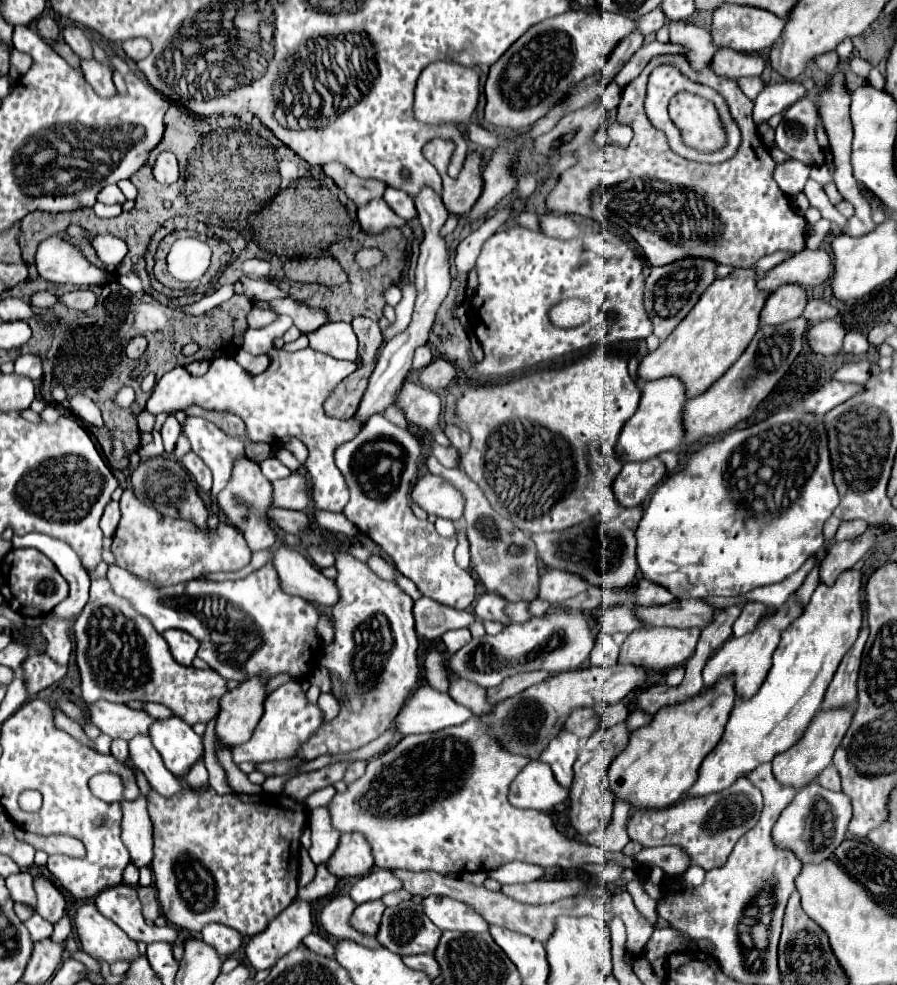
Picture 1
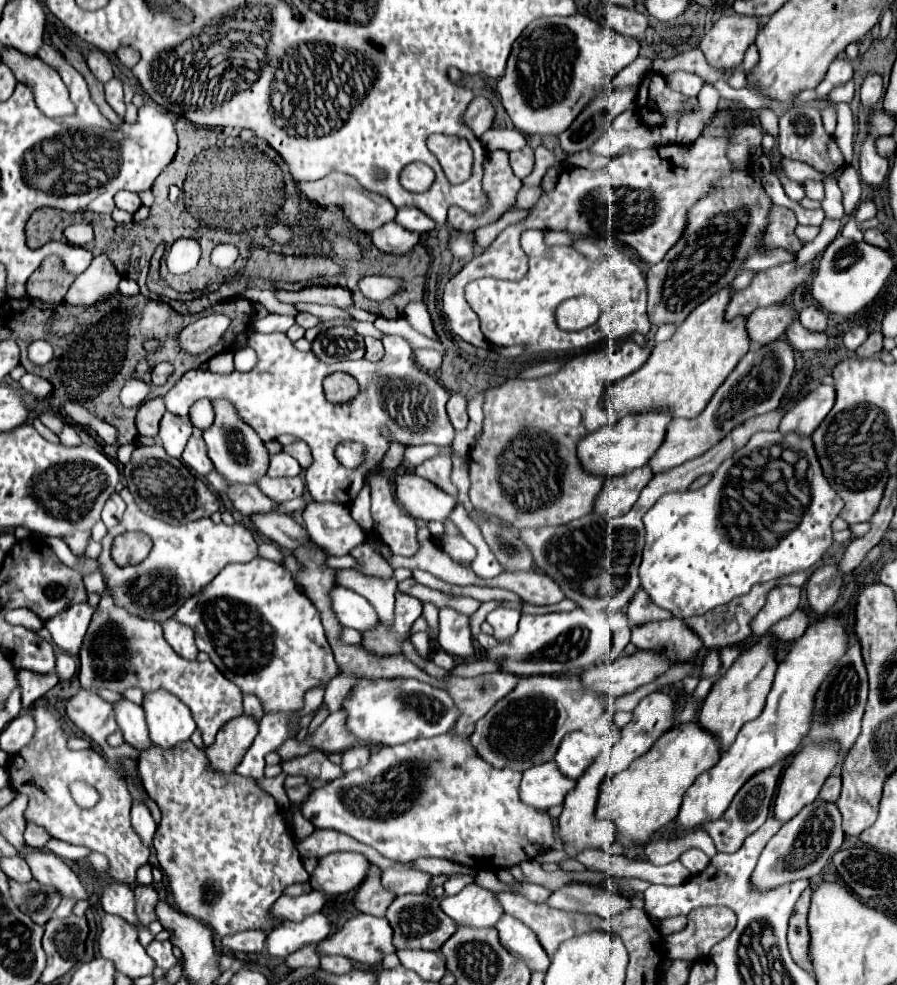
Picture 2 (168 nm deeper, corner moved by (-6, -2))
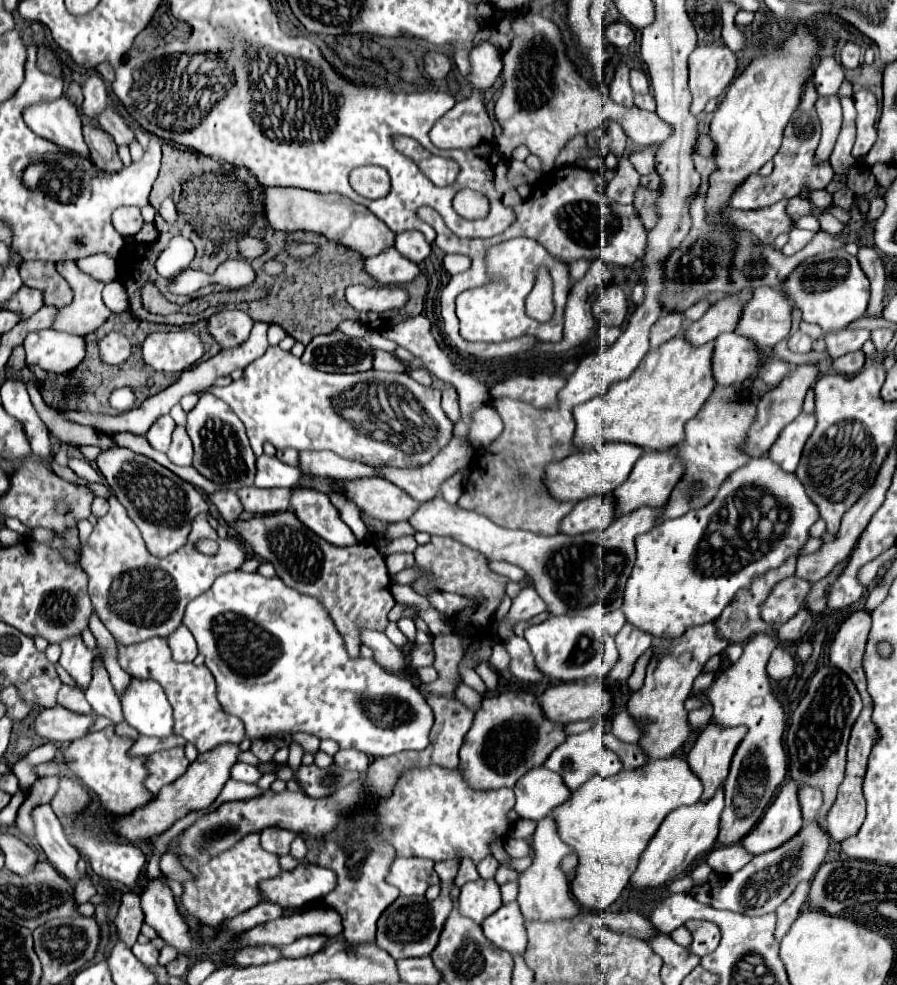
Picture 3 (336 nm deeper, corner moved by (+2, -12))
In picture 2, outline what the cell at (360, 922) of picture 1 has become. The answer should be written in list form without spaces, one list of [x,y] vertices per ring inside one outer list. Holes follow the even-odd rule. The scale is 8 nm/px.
[[[367,913],[349,919],[341,931],[319,945],[321,955],[343,955],[371,967],[381,963],[385,953],[393,951],[395,947],[391,943],[391,927],[387,919]]]

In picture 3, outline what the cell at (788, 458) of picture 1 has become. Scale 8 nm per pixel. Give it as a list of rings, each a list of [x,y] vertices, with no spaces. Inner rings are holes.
[[[751,459],[749,465],[737,469],[719,489],[713,503],[699,511],[685,513],[677,519],[637,537],[637,561],[627,579],[623,593],[623,613],[627,623],[643,633],[659,639],[681,637],[689,627],[705,625],[721,615],[741,587],[747,587],[753,575],[763,575],[771,567],[779,567],[789,555],[797,555],[809,539],[809,527],[819,519],[819,509],[805,495],[803,485],[793,473],[783,473],[769,459]]]

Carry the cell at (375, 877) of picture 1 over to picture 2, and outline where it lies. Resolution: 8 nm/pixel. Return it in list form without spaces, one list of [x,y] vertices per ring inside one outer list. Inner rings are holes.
[[[395,865],[387,869],[381,877],[381,883],[387,891],[391,891],[395,897],[407,895],[407,893],[423,893],[429,885],[429,875],[409,869],[405,865]]]

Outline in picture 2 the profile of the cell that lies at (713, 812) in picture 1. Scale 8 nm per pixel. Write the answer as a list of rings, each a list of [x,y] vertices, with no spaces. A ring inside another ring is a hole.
[[[783,763],[771,767],[769,771],[761,771],[759,775],[751,777],[743,785],[743,791],[739,791],[739,795],[735,795],[729,809],[723,813],[723,819],[717,819],[717,821],[711,821],[711,823],[703,825],[703,829],[709,833],[709,837],[713,839],[719,853],[735,853],[735,851],[739,851],[739,847],[743,845],[743,839],[747,835],[751,835],[753,831],[757,831],[765,823],[765,819],[769,815],[773,793],[775,793],[775,787],[777,787],[777,779],[781,775],[781,769],[783,769]]]

